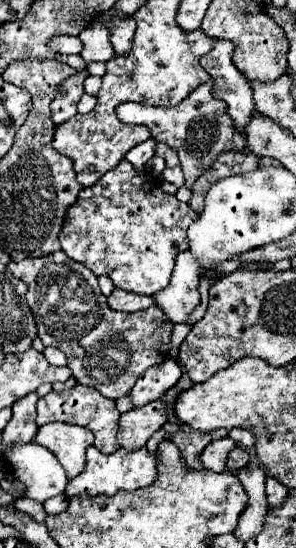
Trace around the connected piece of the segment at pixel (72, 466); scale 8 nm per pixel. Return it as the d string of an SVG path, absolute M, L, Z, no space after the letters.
M50 422L40 426L36 438L38 444L48 448L64 466L68 478L74 478L84 468L84 452L94 442L90 430L64 422Z

